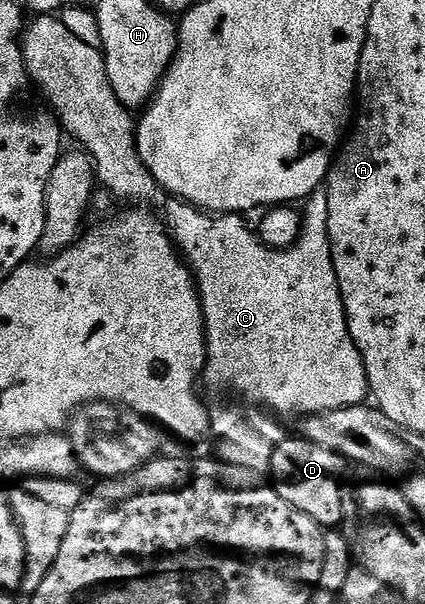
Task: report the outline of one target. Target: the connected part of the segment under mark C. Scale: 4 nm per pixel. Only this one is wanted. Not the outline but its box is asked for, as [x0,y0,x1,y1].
[20,16,370,416]

